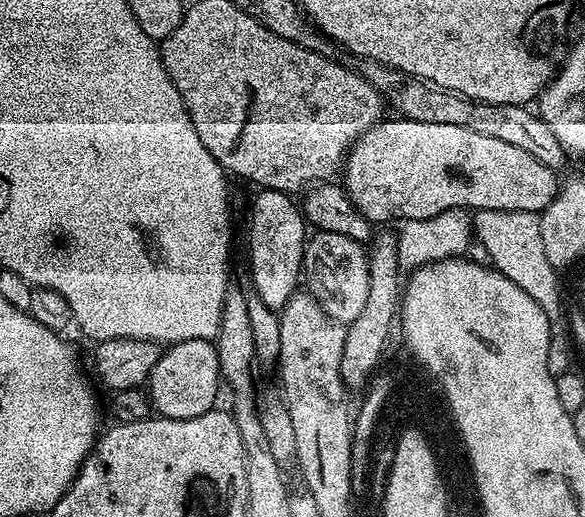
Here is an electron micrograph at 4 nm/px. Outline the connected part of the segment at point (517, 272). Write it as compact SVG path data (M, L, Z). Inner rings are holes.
M478 210L473 214L473 232L490 258L492 269L507 276L511 284L519 284L550 320L557 320L561 314L561 286L557 283L558 271L547 260L547 252L543 252L540 217L531 212Z

